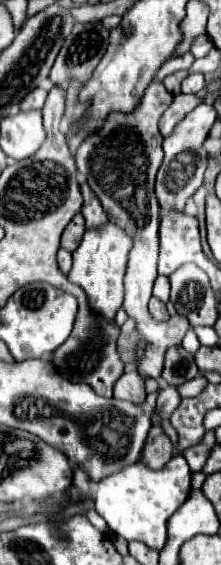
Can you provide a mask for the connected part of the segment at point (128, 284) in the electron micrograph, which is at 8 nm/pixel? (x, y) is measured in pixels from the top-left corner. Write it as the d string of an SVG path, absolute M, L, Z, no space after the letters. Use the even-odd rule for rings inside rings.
M153 81L151 87L145 91L141 105L125 115L125 113L111 113L105 125L95 133L83 139L81 147L77 149L75 161L79 173L87 175L87 183L91 191L99 197L107 217L113 223L119 223L127 235L133 239L133 247L129 251L129 263L125 273L125 303L123 309L129 317L137 321L137 331L147 339L145 357L139 361L139 371L143 377L159 379L163 371L163 357L167 347L179 345L189 329L185 315L169 317L169 321L155 321L147 313L147 297L151 295L153 281L157 277L157 255L159 255L159 205L153 191L157 169L163 161L161 141L163 135L159 133L159 117L171 105L173 95L163 87L163 83Z

